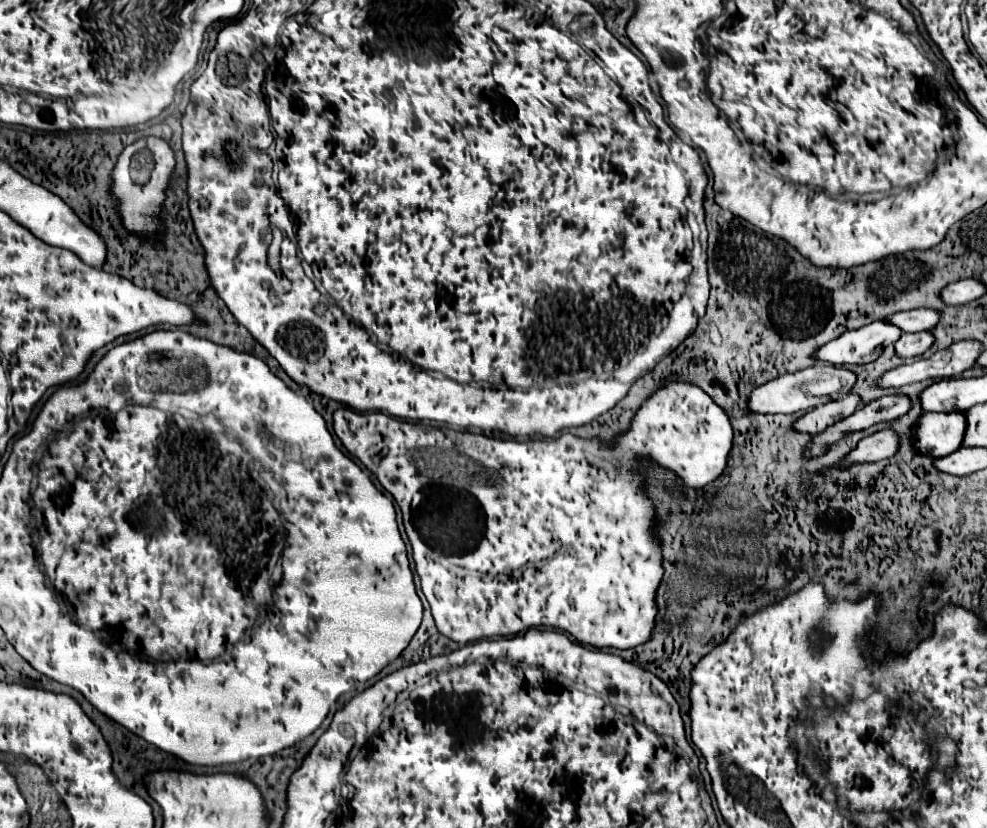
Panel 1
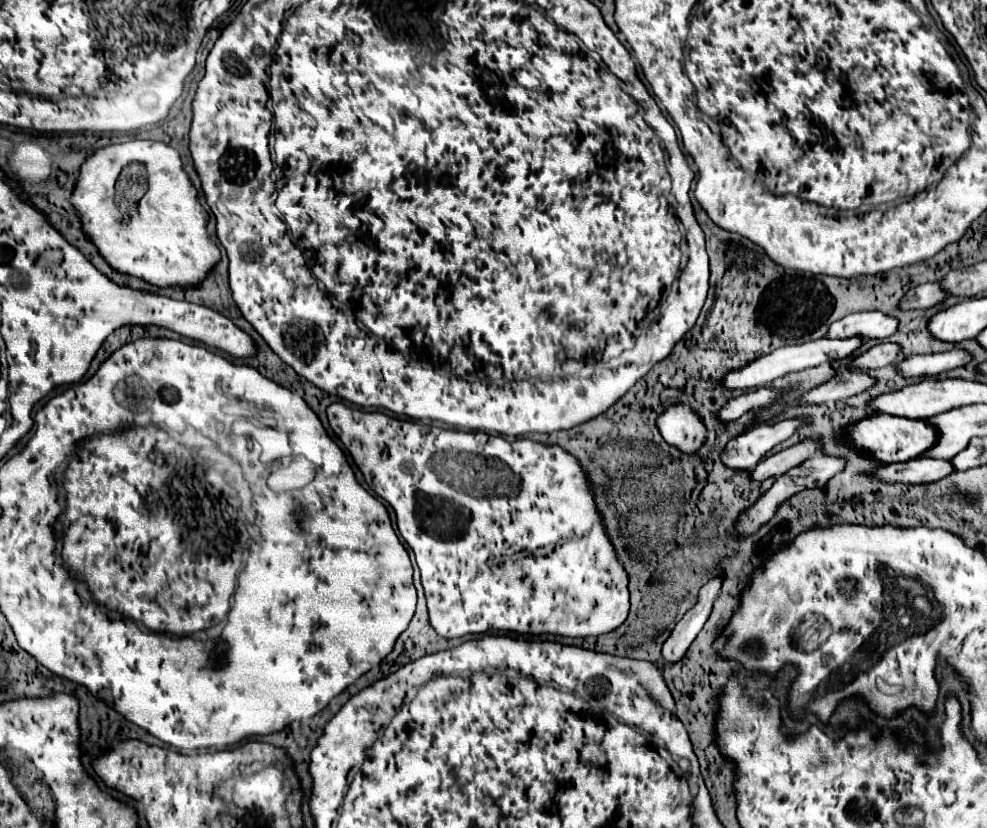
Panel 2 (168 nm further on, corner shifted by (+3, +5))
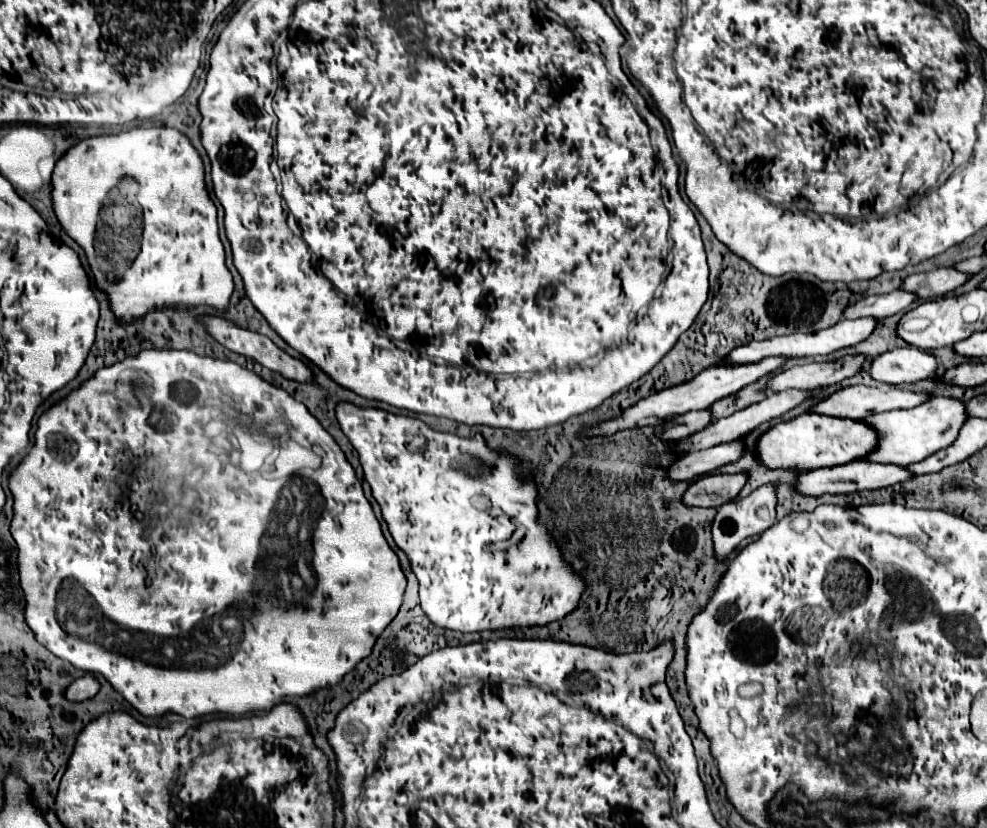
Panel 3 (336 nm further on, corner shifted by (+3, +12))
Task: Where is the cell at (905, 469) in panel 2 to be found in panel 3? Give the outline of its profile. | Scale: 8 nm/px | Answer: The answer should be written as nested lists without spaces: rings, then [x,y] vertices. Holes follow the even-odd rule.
[[[853,460],[849,464],[843,466],[835,466],[835,468],[817,468],[805,474],[799,474],[797,482],[795,482],[795,490],[803,496],[823,496],[823,494],[851,494],[851,492],[859,492],[859,490],[879,490],[879,488],[887,488],[893,486],[897,482],[905,482],[911,476],[907,476],[907,472],[903,472],[903,466],[887,466],[887,464],[867,464],[865,460]]]

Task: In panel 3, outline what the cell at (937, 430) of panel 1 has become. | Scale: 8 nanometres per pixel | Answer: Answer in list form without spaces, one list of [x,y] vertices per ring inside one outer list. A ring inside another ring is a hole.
[[[805,414],[763,432],[757,440],[757,460],[767,470],[815,470],[853,462],[863,456],[863,452],[869,452],[871,446],[875,448],[875,434],[871,428],[859,424],[859,420]]]

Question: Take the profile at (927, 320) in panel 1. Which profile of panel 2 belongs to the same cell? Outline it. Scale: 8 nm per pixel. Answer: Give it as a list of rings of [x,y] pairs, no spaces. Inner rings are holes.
[[[865,311],[865,313],[853,313],[847,315],[831,325],[831,331],[827,337],[831,339],[845,339],[851,335],[859,335],[863,339],[887,339],[891,337],[899,327],[899,319],[893,315],[887,315],[883,311]]]

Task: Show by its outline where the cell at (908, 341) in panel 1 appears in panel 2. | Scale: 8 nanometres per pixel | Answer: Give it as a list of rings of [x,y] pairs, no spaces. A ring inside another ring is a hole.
[[[879,343],[871,347],[867,353],[857,357],[853,361],[853,371],[869,371],[869,369],[881,369],[885,365],[891,365],[897,361],[897,355],[901,353],[899,343]]]

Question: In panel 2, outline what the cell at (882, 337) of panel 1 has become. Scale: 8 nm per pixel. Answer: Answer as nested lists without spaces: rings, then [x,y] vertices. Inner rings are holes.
[[[851,337],[851,339],[819,339],[819,341],[801,343],[801,345],[781,347],[777,351],[769,353],[769,355],[763,355],[763,357],[751,361],[747,367],[743,367],[739,371],[731,371],[731,375],[727,375],[727,379],[723,379],[723,385],[727,389],[757,389],[757,387],[773,383],[777,377],[783,377],[791,371],[801,371],[801,369],[807,369],[807,367],[817,367],[821,363],[835,361],[835,359],[851,357],[861,345],[863,345],[863,339]]]

